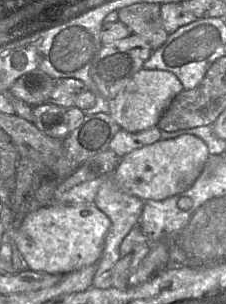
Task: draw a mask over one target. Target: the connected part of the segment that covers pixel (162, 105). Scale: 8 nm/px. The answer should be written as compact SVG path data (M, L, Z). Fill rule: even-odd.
M142 68L118 94L109 100L109 115L121 129L136 132L158 125L172 100L184 89L175 74L166 70Z

